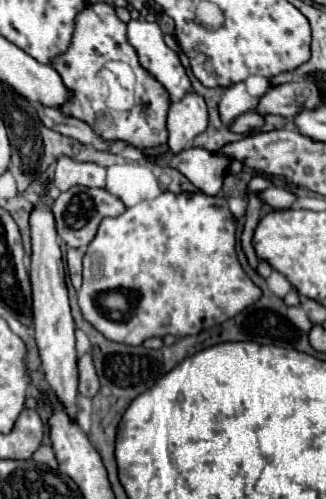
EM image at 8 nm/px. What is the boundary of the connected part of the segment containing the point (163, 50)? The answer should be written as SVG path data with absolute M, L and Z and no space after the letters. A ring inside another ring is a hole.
M128 21L128 31L126 31L126 39L128 43L136 49L136 55L138 55L138 61L140 65L152 75L156 77L156 81L162 83L162 87L166 89L168 97L170 97L170 103L176 103L180 101L182 97L186 97L188 93L192 93L192 83L190 83L190 77L184 69L184 65L180 63L176 51L172 51L166 41L164 41L164 35L160 35L160 27L158 23L150 23L150 21Z

